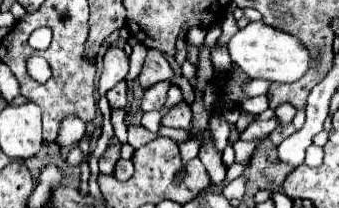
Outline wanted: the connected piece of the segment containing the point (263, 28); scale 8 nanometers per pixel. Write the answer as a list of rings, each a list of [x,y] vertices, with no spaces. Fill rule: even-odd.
[[[250,22],[246,28],[238,30],[228,42],[228,52],[232,62],[250,78],[288,82],[288,84],[300,80],[306,74],[310,62],[308,50],[304,48],[304,44],[300,44],[296,36],[266,26],[264,22]]]

